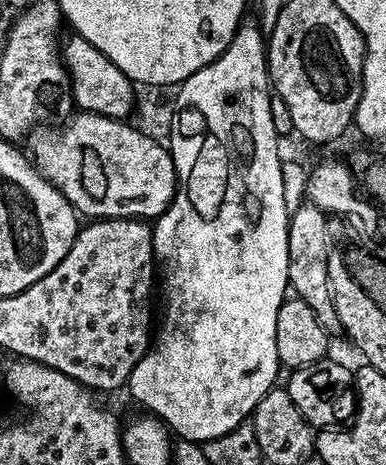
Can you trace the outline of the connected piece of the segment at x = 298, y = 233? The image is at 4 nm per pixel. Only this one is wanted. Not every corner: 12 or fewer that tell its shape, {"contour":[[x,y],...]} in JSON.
{"contour":[[290,212],[289,287],[327,334],[342,332],[328,278],[327,213]]}

